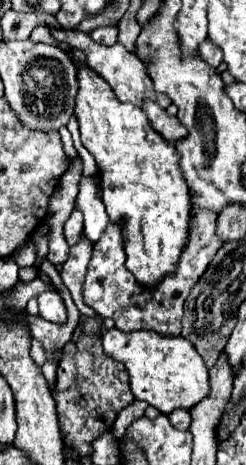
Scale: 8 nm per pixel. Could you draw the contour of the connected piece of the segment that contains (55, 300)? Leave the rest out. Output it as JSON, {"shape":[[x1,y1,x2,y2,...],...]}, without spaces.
{"shape":[[43,292,37,296,39,300,39,316,53,322,53,324,67,324,67,310,57,292]]}

